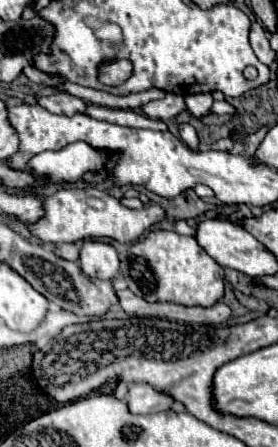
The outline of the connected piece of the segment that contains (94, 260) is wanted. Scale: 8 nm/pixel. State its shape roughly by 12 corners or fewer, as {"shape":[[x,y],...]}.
{"shape":[[85,241],[81,269],[93,279],[119,271],[115,247]]}

